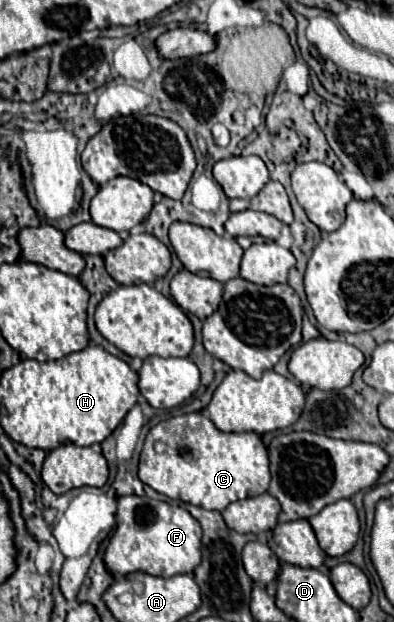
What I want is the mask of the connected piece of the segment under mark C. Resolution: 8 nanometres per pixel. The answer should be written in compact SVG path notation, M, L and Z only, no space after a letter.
M191 412L183 416L173 416L169 420L153 426L145 438L141 458L139 458L139 478L143 484L151 486L159 494L171 500L181 500L205 510L223 510L229 502L237 502L249 496L259 496L267 492L271 472L267 450L255 432L221 432L203 412Z

